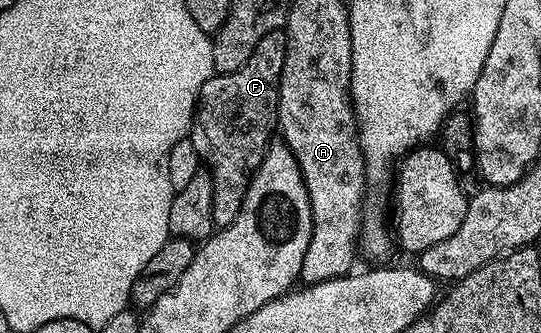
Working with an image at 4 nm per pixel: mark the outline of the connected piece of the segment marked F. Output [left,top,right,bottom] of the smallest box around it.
[190,29,288,227]

